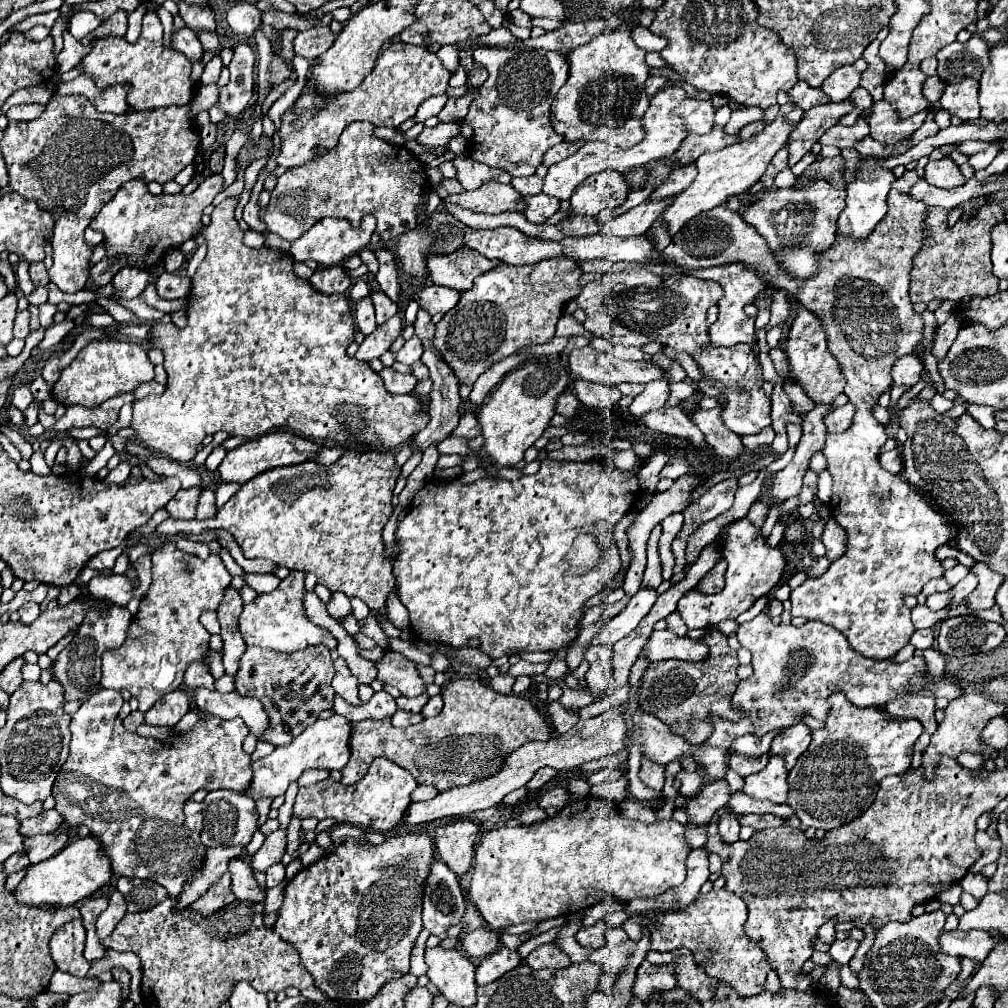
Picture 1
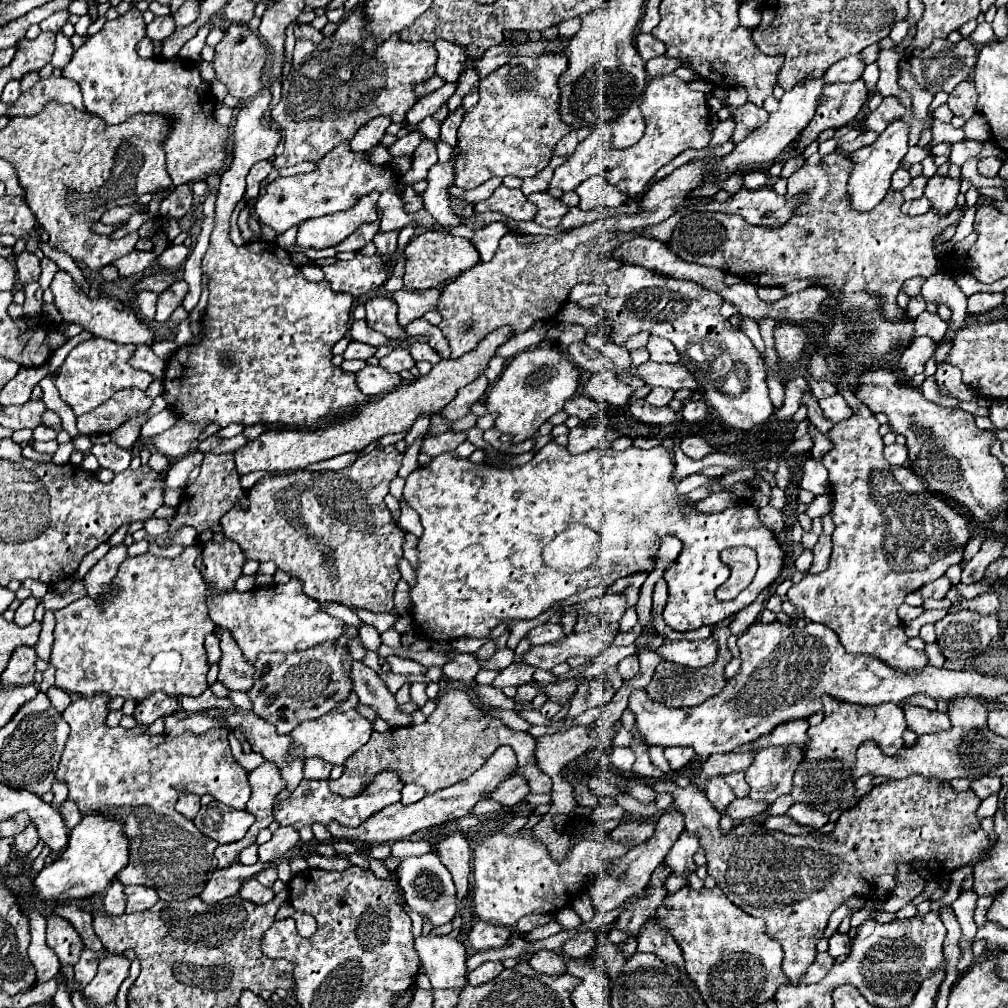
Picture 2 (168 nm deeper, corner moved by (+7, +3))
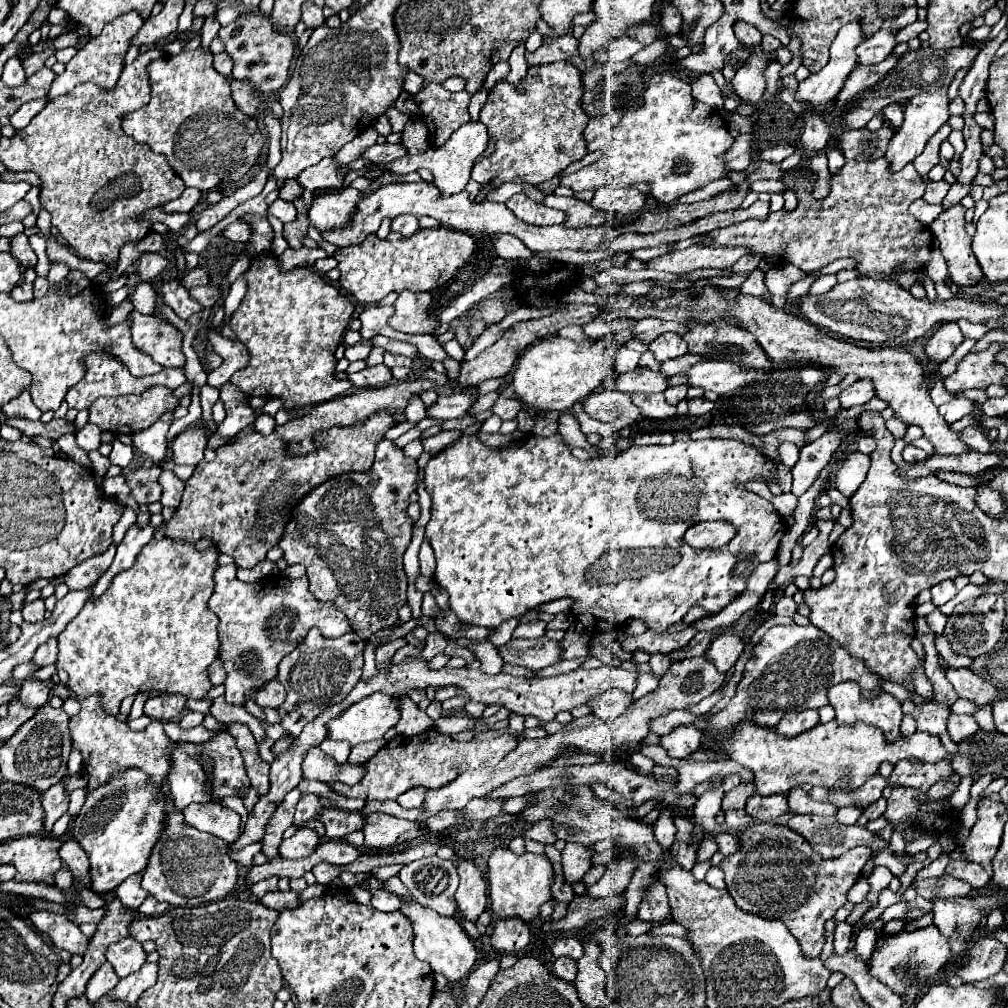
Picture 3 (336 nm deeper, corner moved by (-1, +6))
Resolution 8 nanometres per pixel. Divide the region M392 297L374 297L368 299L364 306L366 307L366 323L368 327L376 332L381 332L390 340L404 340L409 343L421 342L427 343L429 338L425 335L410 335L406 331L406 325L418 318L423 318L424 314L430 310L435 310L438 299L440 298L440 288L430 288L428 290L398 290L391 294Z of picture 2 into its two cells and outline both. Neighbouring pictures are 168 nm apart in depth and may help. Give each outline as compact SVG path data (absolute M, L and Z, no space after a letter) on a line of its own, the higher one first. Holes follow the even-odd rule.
M440 288L428 290L398 290L391 294L397 307L397 321L399 327L406 327L410 322L423 318L430 310L435 310L440 298Z
M374 297L368 299L366 304L366 323L376 332L381 332L390 340L404 340L409 343L427 343L429 338L425 335L410 335L405 327L399 327L397 321L397 307L391 297Z

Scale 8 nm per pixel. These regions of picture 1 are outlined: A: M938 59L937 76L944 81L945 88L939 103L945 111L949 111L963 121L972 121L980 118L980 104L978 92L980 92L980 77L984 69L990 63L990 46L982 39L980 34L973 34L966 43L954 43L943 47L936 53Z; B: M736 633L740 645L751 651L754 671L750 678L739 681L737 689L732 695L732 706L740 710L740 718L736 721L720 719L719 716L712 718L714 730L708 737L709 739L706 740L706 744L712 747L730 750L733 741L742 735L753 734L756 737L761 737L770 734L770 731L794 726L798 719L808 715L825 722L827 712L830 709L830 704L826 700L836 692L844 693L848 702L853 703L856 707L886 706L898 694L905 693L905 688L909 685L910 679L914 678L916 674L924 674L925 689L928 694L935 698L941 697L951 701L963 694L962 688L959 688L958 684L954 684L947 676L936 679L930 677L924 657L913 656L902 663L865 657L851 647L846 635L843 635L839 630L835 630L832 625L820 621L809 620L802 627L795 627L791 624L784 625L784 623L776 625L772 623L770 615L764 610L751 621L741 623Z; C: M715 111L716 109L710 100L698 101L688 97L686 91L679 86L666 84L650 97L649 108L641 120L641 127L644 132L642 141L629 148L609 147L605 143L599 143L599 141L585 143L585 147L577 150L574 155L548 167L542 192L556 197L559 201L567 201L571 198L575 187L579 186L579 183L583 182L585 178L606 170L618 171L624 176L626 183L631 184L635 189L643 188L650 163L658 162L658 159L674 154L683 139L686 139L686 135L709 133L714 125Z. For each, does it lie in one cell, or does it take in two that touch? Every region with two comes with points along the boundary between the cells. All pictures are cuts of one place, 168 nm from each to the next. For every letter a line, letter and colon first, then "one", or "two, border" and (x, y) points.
A: two, border (979, 80), (966, 77), (956, 82), (947, 82), (945, 84)
B: one
C: one

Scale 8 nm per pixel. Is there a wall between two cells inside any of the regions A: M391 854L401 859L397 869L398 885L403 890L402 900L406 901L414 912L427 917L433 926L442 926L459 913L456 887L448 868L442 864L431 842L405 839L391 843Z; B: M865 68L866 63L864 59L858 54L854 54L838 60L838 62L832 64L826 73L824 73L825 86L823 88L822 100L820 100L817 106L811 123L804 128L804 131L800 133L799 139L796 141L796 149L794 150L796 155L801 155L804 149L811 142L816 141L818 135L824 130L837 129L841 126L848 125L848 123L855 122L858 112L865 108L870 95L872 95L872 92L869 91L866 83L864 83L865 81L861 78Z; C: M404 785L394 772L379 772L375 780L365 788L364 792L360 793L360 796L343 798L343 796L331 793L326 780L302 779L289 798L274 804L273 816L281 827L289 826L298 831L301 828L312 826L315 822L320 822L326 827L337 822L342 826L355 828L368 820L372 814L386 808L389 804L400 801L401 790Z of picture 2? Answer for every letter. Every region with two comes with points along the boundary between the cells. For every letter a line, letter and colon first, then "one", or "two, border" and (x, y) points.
A: two, border (433, 850), (422, 855), (408, 856), (401, 859)
B: two, border (860, 78), (847, 82), (836, 81), (825, 85)
C: one

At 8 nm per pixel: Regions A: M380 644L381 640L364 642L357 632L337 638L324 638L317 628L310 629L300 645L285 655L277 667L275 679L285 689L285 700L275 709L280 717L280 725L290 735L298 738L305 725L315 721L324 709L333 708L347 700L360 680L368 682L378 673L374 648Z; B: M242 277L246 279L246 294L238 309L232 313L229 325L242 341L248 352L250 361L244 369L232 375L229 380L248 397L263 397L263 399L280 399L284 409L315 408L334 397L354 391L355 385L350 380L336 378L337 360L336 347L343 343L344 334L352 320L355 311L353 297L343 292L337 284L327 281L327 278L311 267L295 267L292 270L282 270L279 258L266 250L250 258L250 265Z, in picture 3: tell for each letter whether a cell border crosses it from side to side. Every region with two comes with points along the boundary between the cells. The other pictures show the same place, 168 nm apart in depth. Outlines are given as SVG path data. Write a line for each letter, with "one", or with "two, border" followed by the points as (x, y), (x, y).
A: two, border (367, 642), (362, 653), (364, 661), (361, 666), (361, 679)
B: one

